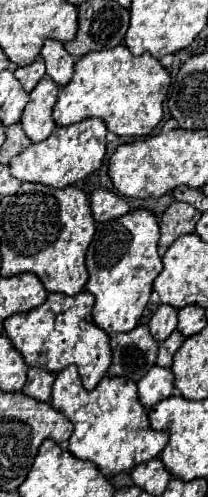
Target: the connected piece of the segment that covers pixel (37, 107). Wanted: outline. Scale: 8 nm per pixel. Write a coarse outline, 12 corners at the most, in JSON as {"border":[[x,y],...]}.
{"border":[[44,76],[32,90],[20,124],[32,142],[56,128],[56,82]]}

